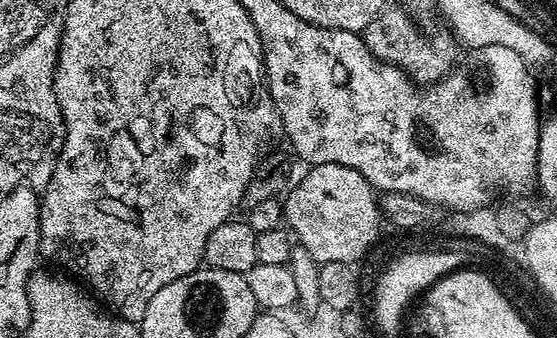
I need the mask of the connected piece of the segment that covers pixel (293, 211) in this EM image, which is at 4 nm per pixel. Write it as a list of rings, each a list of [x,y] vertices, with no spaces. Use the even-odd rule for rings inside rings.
[[[314,164],[307,171],[283,197],[283,223],[290,229],[295,243],[299,247],[301,244],[316,259],[317,265],[328,262],[355,265],[356,260],[362,259],[375,246],[380,236],[382,213],[377,189],[350,166]]]

